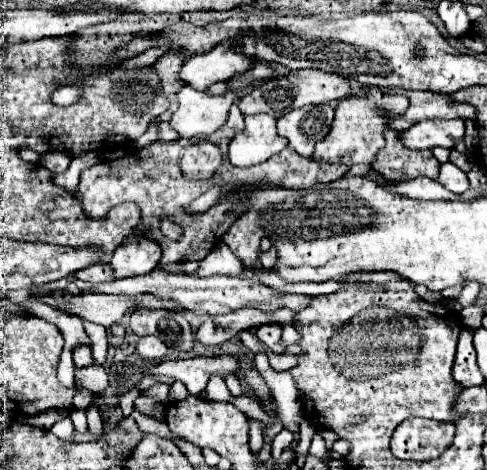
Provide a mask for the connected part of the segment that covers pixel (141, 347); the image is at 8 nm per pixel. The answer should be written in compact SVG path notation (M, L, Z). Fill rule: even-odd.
M145 336L137 344L137 354L141 360L159 360L165 356L165 352L167 352L167 344L163 344L155 336Z

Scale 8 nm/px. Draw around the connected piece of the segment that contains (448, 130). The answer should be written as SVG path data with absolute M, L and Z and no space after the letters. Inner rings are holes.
M435 118L435 120L421 120L407 130L401 130L399 138L407 148L419 148L419 150L429 150L433 146L453 148L455 142L463 138L463 132L465 132L463 120Z

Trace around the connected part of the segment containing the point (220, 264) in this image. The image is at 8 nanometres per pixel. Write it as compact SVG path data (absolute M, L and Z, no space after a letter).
M219 244L215 250L207 254L207 258L201 262L197 274L201 278L211 278L211 276L241 276L243 274L243 264L237 260L237 256L225 246Z

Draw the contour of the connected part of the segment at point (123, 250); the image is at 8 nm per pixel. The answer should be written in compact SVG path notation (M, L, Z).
M135 238L135 240L125 240L113 256L109 266L113 268L115 278L125 278L125 276L143 276L159 266L161 258L161 248L157 242L147 240L147 238Z

